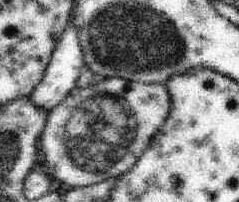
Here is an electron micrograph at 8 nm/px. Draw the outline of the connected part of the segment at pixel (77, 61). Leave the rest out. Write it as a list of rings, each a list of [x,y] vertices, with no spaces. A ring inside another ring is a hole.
[[[70,20],[53,51],[51,60],[44,72],[43,79],[41,79],[39,85],[37,85],[35,90],[30,94],[31,103],[33,103],[35,107],[41,107],[41,109],[47,111],[47,113],[50,113],[53,107],[57,107],[57,105],[69,95],[73,87],[76,87],[77,77],[79,77],[85,68],[83,47],[81,47],[81,43],[79,43],[78,31],[77,25]]]

